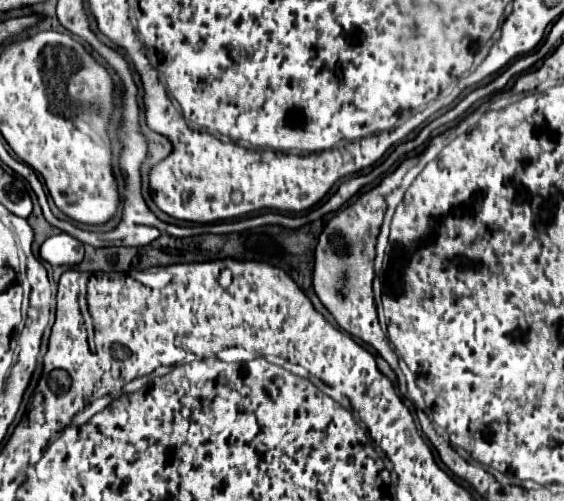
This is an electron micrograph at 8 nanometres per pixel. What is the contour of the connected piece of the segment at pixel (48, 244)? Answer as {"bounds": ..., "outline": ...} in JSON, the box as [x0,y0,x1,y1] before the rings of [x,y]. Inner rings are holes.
{"bounds":[39,232,83,266],"outline":[[[61,232],[61,234],[47,238],[41,244],[39,254],[51,266],[61,266],[61,264],[75,266],[83,260],[83,244],[79,240],[75,240],[73,236]]]}

